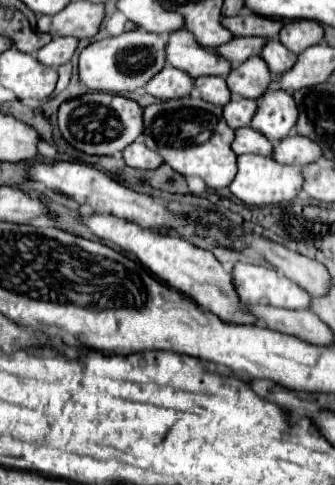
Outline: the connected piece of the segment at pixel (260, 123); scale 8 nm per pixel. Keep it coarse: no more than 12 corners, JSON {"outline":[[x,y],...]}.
{"outline":[[266,89],[250,127],[278,141],[296,125],[290,93]]}

